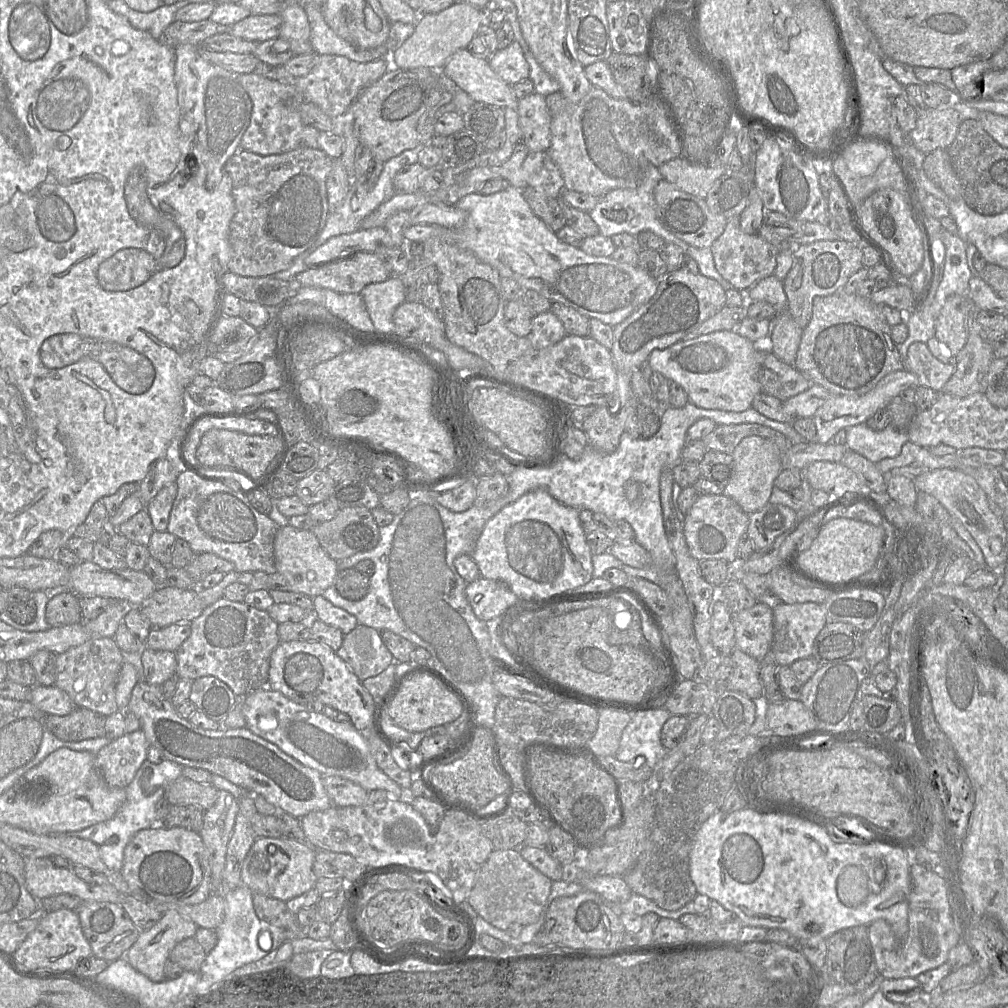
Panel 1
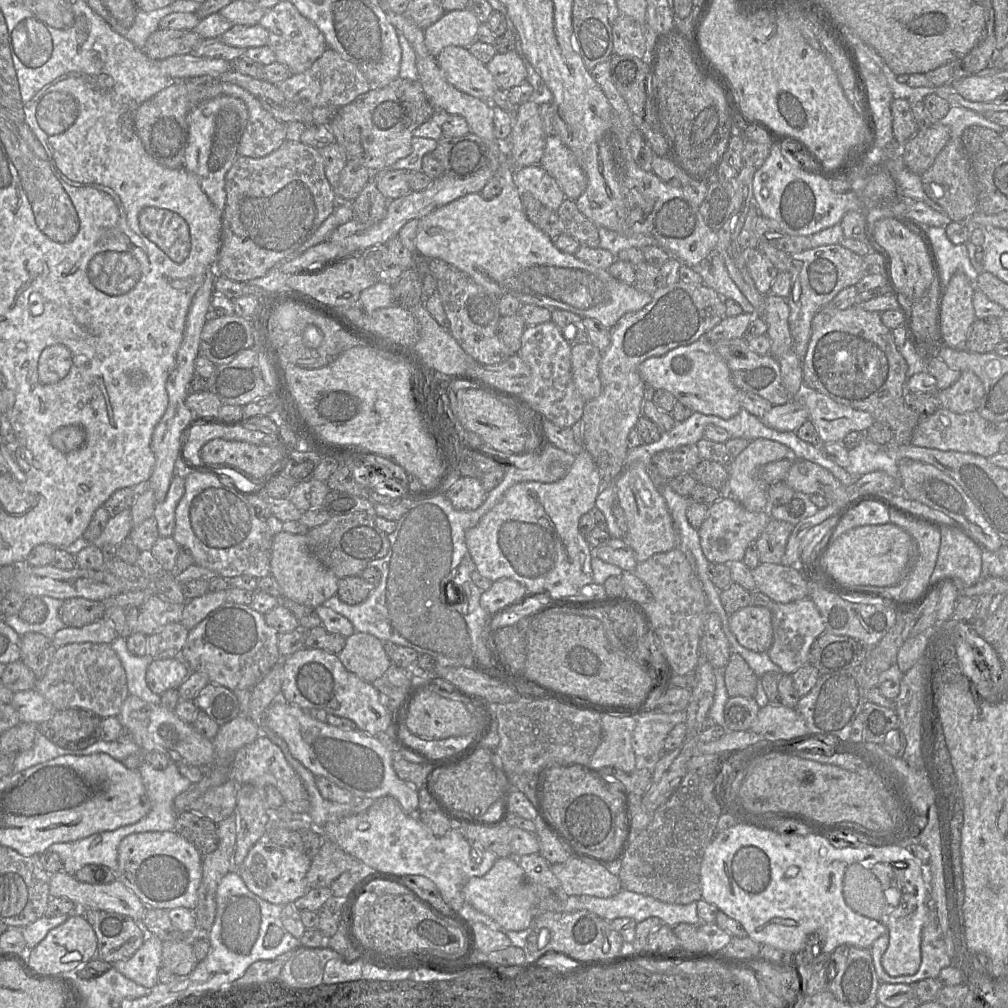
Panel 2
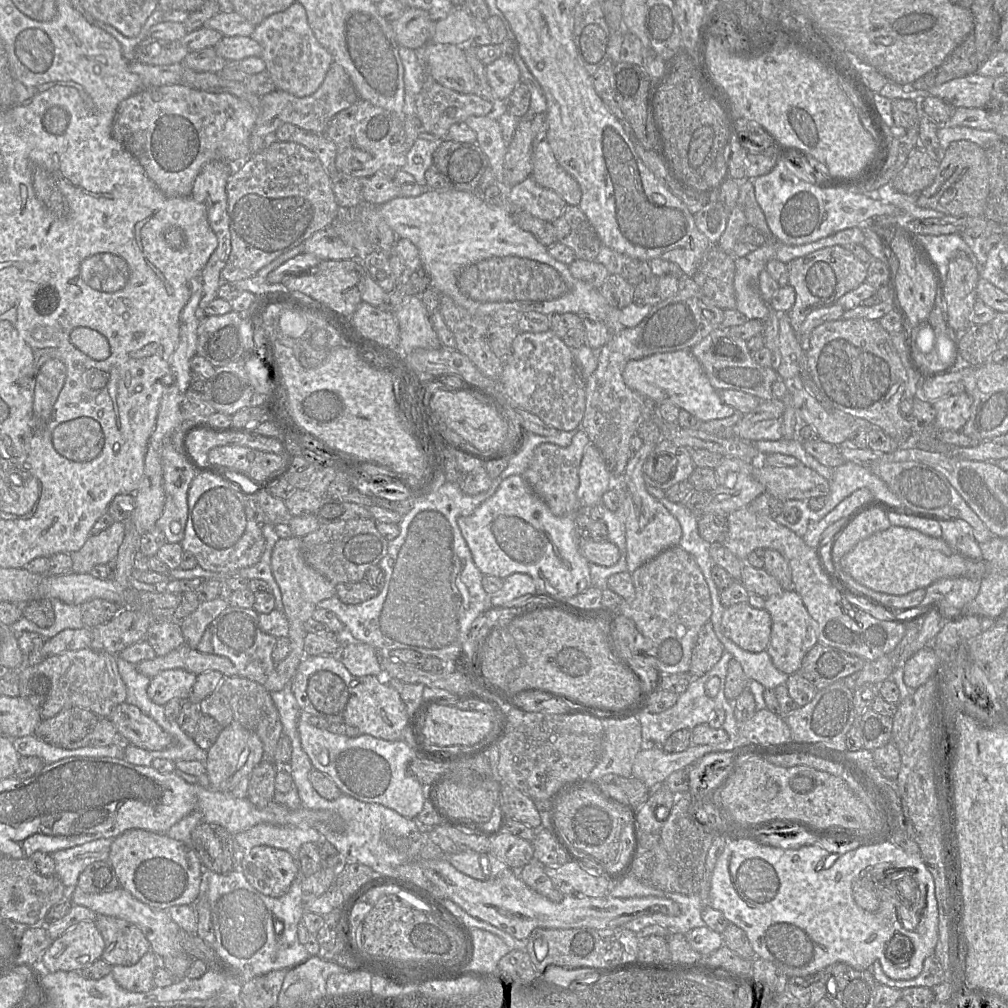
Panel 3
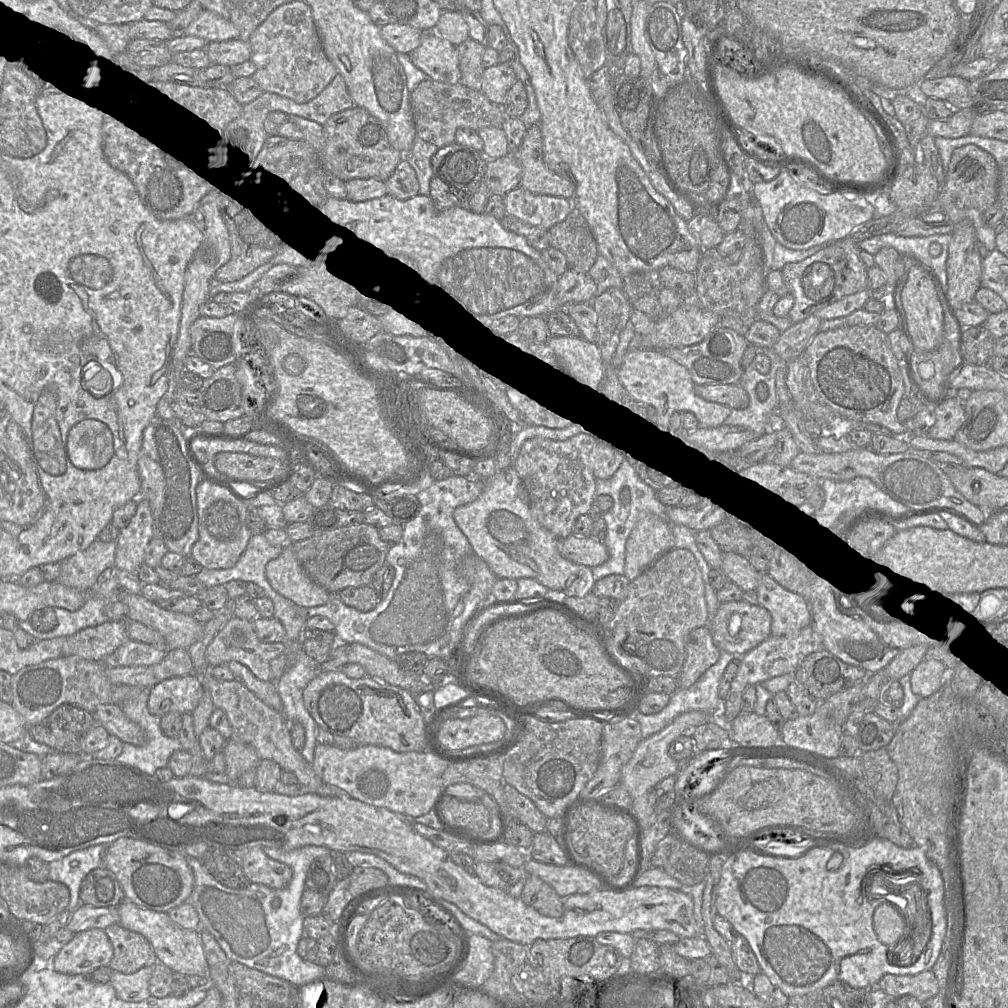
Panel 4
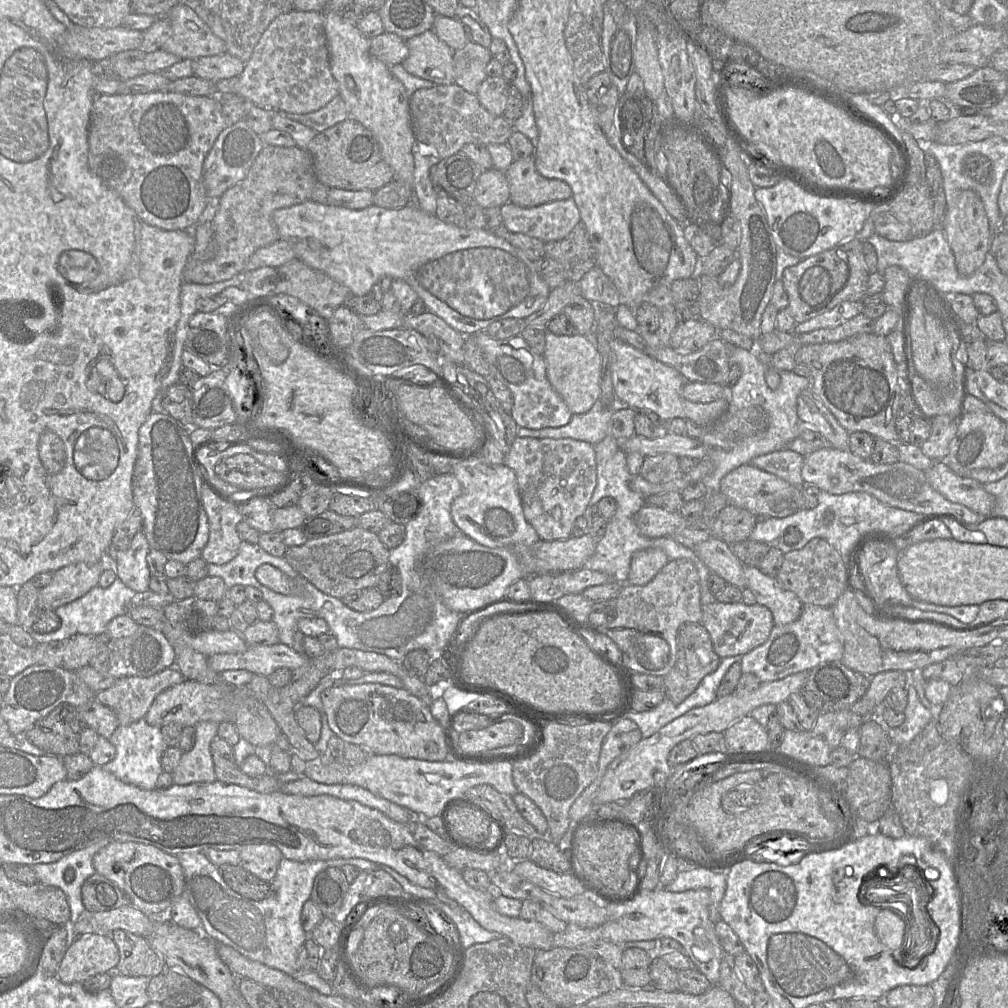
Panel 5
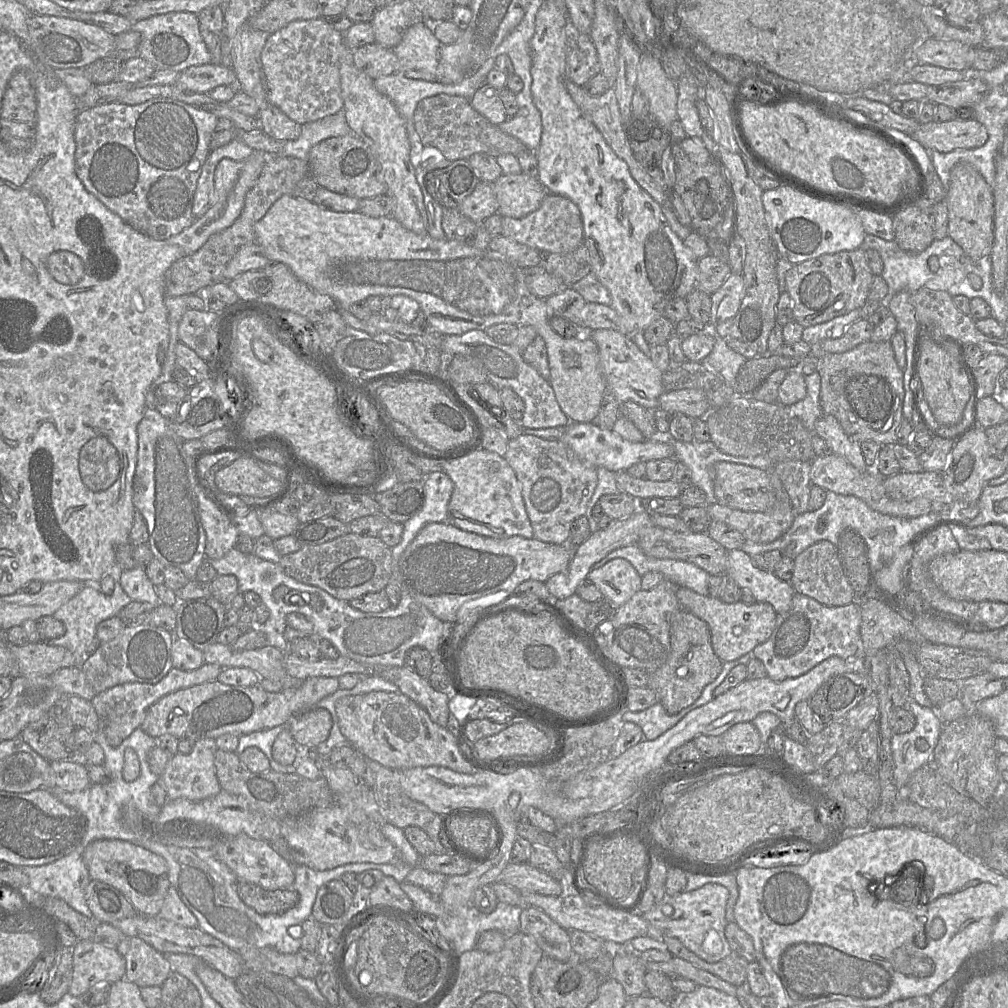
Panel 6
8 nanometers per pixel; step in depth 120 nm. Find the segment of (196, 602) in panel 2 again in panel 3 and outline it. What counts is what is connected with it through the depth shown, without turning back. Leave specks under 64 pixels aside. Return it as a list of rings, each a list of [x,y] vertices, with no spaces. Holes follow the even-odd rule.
[[[220,597],[201,602],[192,614],[180,621],[185,644],[196,649],[206,628],[228,606],[229,602]]]

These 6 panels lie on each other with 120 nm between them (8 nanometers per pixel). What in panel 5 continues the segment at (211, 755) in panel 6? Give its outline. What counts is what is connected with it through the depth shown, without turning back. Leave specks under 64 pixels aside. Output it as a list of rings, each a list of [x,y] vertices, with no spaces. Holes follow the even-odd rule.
[[[200,722],[195,726],[193,748],[182,754],[180,762],[171,773],[173,784],[212,783],[216,781],[210,751],[212,740],[217,736],[218,723]]]

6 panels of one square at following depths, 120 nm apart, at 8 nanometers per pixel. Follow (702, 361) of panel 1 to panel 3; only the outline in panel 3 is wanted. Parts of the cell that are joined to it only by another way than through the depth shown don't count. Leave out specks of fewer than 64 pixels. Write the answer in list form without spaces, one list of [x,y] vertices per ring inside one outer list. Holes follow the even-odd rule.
[[[690,349],[665,353],[630,360],[624,367],[624,383],[645,398],[651,398],[656,403],[670,402],[680,409],[688,411],[700,422],[727,418],[736,409],[725,404],[718,391],[710,384],[703,368]]]

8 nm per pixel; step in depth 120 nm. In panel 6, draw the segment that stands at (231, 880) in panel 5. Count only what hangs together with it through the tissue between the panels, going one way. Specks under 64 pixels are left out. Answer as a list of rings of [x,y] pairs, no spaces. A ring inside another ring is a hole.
[[[237,880],[236,891],[243,903],[261,915],[283,914],[299,902],[299,895],[293,889],[265,890],[255,884]]]

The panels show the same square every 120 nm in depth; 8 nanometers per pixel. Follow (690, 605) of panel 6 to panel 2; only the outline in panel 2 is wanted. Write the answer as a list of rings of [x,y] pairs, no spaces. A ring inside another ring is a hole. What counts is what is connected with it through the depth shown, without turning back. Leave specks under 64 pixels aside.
[[[748,605],[729,615],[731,632],[739,643],[755,652],[768,652],[773,642],[771,609]]]

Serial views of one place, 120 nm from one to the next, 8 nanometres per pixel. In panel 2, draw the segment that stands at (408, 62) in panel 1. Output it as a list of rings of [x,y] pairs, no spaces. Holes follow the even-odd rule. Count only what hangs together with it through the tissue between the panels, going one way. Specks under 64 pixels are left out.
[[[468,9],[445,13],[424,29],[424,42],[436,58],[447,46],[469,47],[475,40],[480,22]]]

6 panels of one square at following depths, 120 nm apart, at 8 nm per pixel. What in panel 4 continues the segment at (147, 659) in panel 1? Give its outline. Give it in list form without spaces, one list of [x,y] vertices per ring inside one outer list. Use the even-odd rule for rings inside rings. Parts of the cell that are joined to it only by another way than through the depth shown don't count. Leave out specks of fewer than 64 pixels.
[[[195,673],[161,681],[149,689],[149,712],[158,717],[176,712],[192,713],[203,696],[203,686]]]

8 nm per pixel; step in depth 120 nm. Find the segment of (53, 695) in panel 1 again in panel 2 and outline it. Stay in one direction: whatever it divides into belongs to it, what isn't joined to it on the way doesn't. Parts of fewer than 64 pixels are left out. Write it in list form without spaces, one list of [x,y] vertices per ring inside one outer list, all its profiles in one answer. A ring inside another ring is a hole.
[[[35,689],[13,693],[11,704],[18,711],[20,722],[40,724],[49,720],[57,711]]]

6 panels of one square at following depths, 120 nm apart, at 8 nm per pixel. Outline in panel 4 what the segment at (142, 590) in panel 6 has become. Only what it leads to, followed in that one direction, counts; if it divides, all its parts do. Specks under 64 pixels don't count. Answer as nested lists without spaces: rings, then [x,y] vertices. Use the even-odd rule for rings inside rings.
[[[137,498],[137,510],[130,523],[120,530],[114,567],[136,574],[144,562],[145,548],[153,538],[153,516],[148,501]]]

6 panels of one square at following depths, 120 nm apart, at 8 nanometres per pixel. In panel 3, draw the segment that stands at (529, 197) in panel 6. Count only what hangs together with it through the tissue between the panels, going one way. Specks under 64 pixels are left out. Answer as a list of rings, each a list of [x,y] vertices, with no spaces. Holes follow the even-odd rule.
[[[546,113],[532,118],[532,178],[560,195],[568,205],[579,205],[582,192],[577,181],[557,162],[547,140]]]

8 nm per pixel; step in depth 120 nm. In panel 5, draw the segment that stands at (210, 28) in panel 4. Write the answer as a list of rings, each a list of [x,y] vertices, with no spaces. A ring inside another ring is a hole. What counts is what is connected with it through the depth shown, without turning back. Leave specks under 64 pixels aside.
[[[178,4],[166,17],[172,35],[160,49],[176,55],[180,60],[196,60],[226,52],[225,40],[217,37],[190,5]]]

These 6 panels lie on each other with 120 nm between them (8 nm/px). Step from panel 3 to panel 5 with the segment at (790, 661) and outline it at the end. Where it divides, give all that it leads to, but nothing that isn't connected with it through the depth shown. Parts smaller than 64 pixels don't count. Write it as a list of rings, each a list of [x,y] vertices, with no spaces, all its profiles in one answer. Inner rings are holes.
[[[744,566],[746,588],[754,594],[757,604],[767,607],[774,620],[774,625],[782,626],[794,622],[802,613],[804,604],[791,591],[784,589],[774,577],[763,574],[754,566]]]

